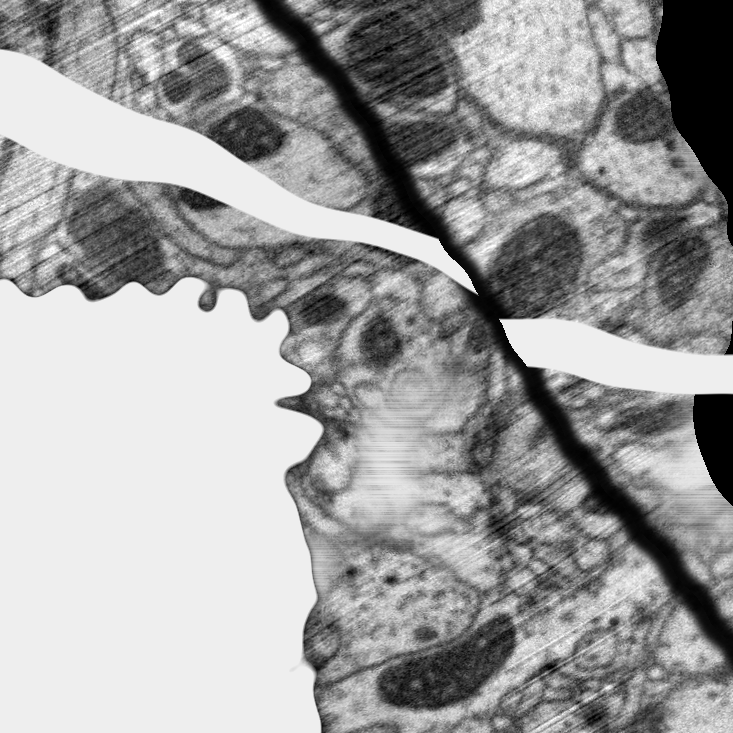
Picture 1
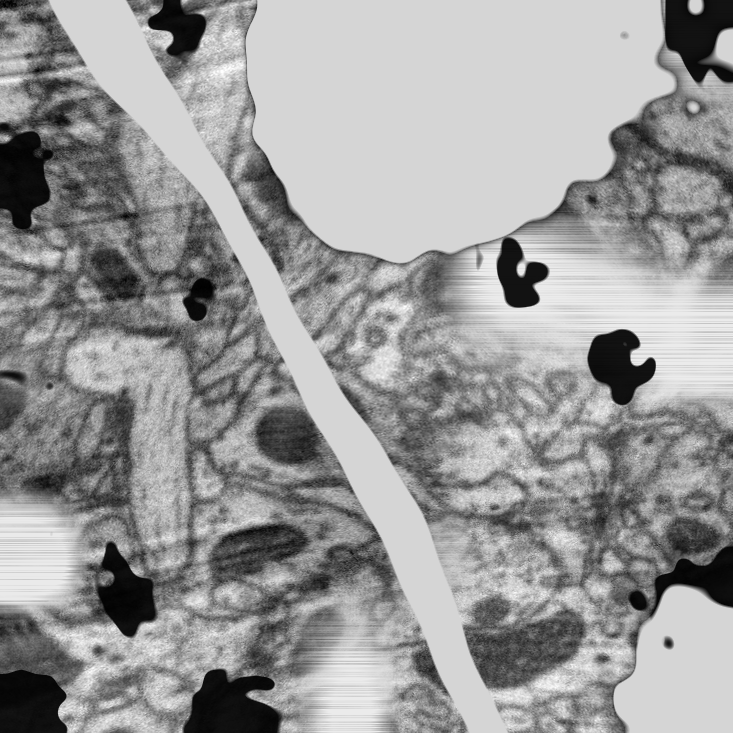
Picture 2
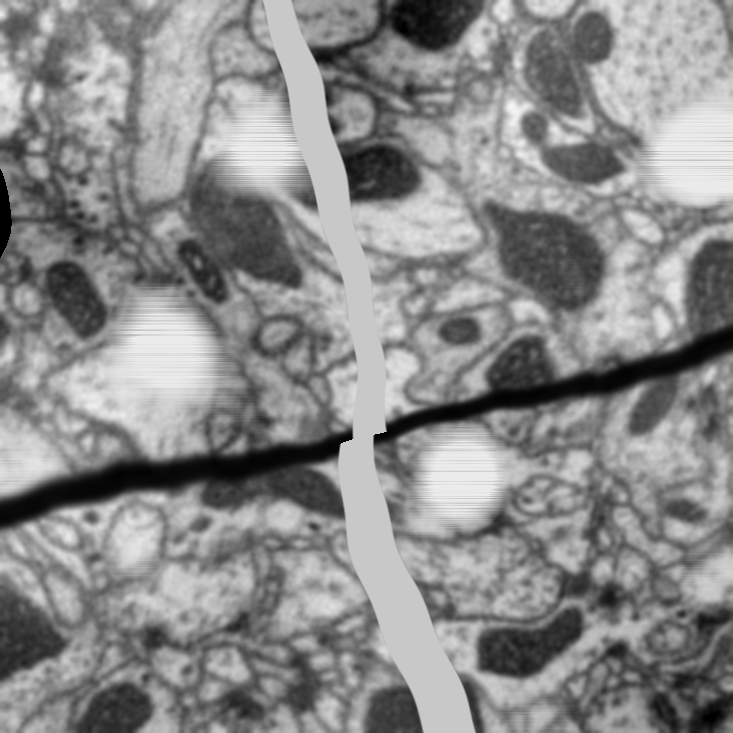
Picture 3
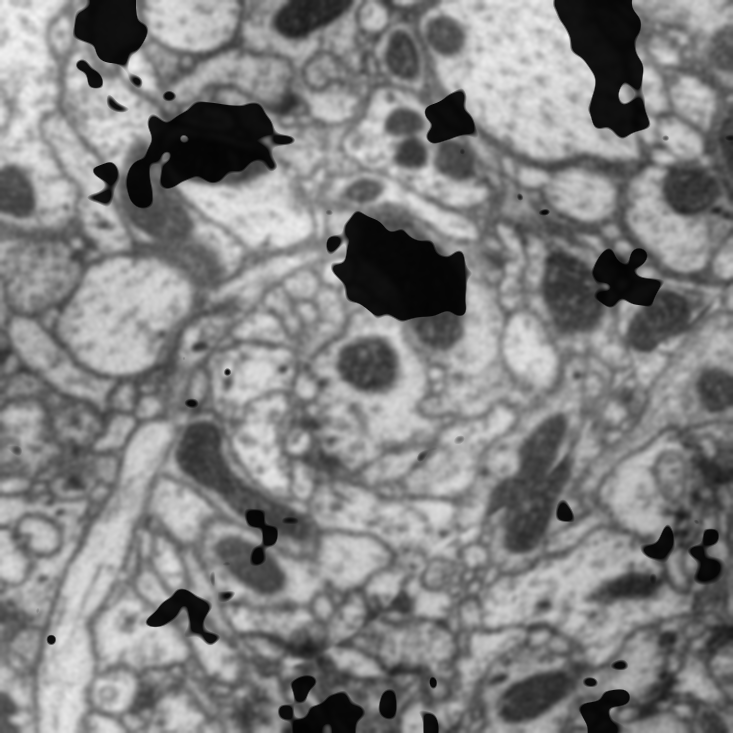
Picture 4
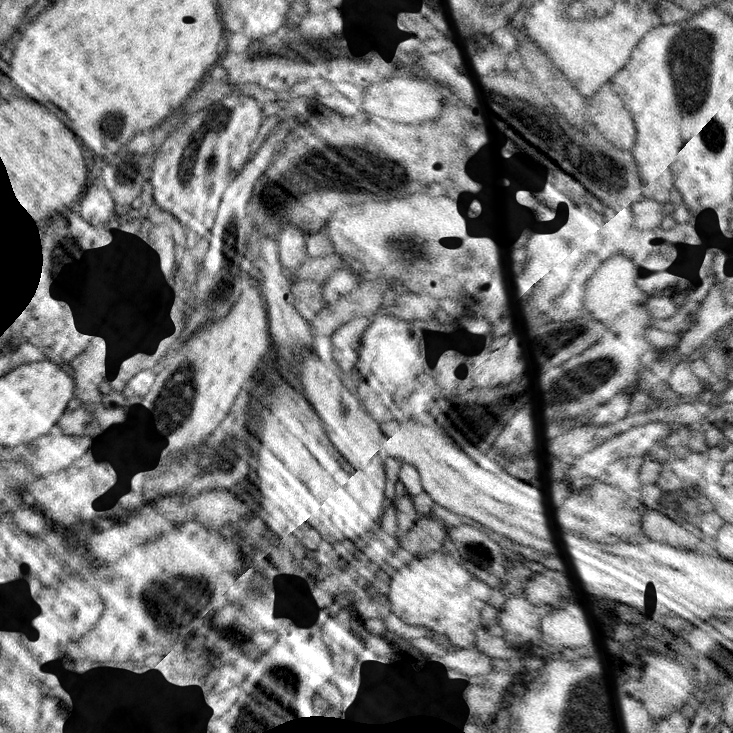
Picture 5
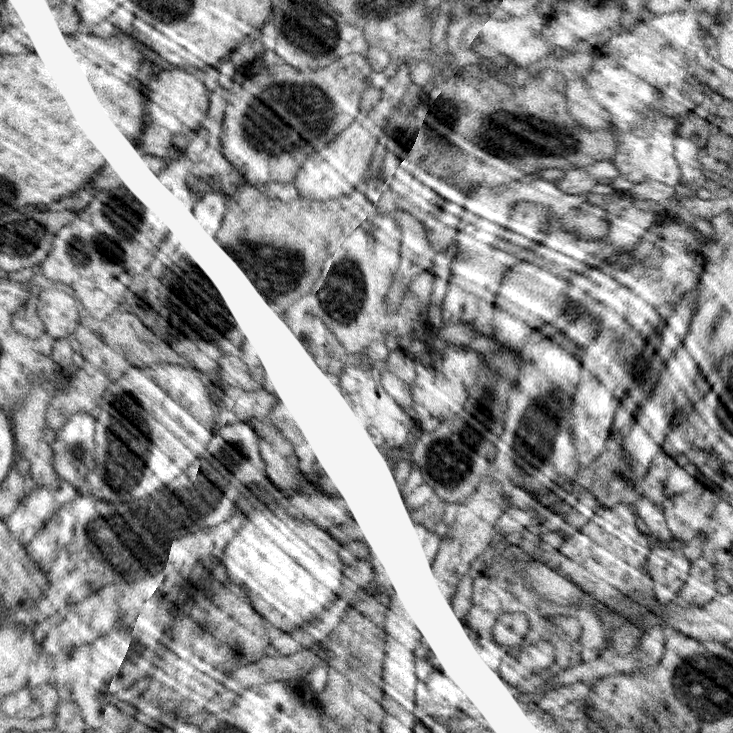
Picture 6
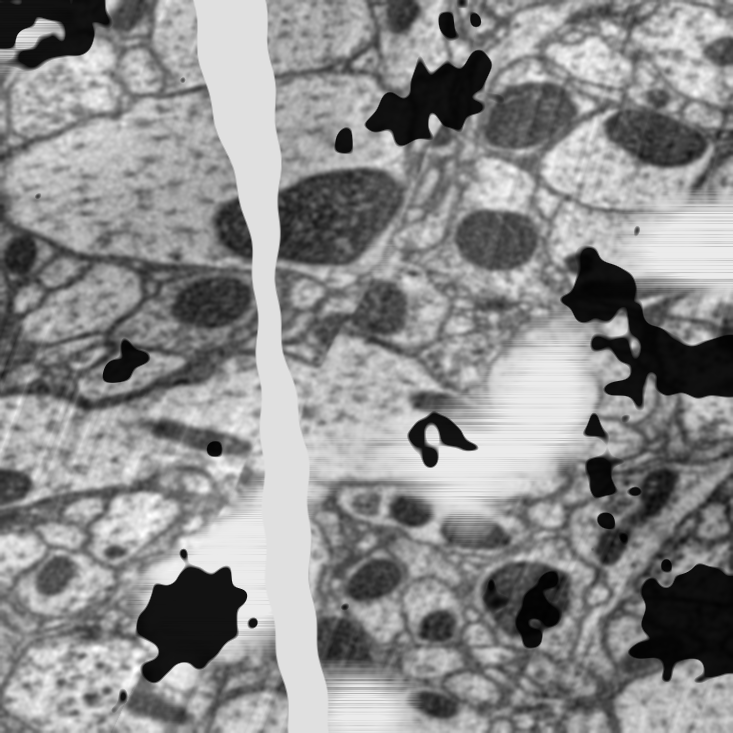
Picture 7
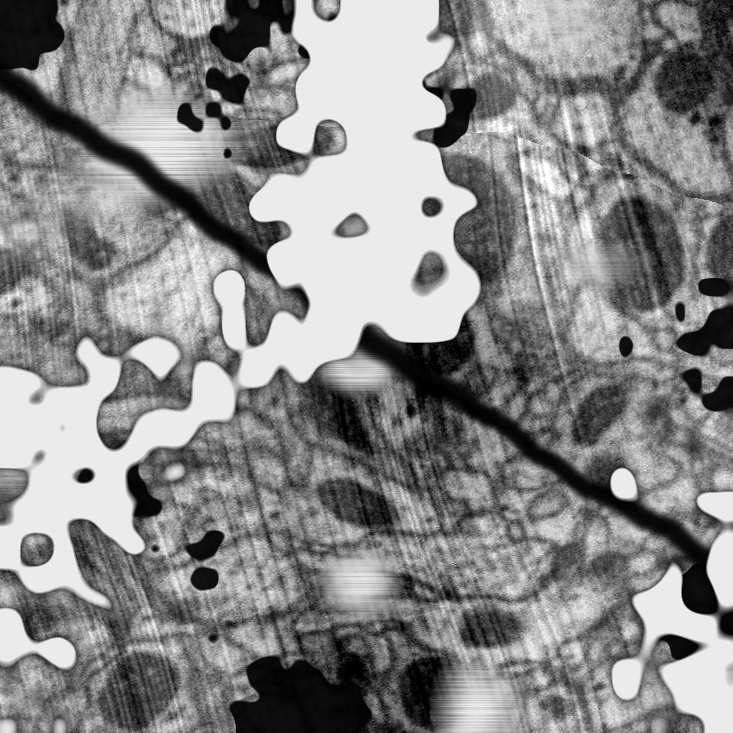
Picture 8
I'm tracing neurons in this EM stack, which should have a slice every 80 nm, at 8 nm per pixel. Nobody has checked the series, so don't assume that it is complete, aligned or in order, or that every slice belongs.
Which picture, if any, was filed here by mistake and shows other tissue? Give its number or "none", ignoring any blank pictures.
7

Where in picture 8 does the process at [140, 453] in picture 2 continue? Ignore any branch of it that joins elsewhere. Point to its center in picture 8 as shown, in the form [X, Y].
[180, 295]

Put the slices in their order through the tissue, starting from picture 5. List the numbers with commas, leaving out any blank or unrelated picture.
5, 4, 6, 8, 3, 1, 2

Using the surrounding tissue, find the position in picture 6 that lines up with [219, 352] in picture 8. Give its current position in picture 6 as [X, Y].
[362, 564]

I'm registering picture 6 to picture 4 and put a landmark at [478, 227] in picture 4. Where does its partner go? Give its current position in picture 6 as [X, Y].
[207, 203]

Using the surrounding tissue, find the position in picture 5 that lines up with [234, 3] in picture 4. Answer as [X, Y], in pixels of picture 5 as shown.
[37, 360]

